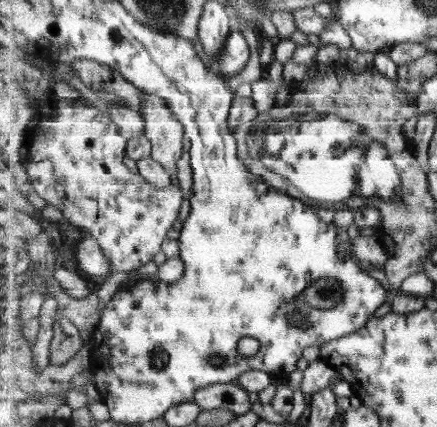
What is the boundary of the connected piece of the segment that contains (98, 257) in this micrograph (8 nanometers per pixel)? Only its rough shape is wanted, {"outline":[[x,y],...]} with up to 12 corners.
{"outline":[[98,239],[78,241],[76,259],[83,272],[108,276],[112,264]]}

